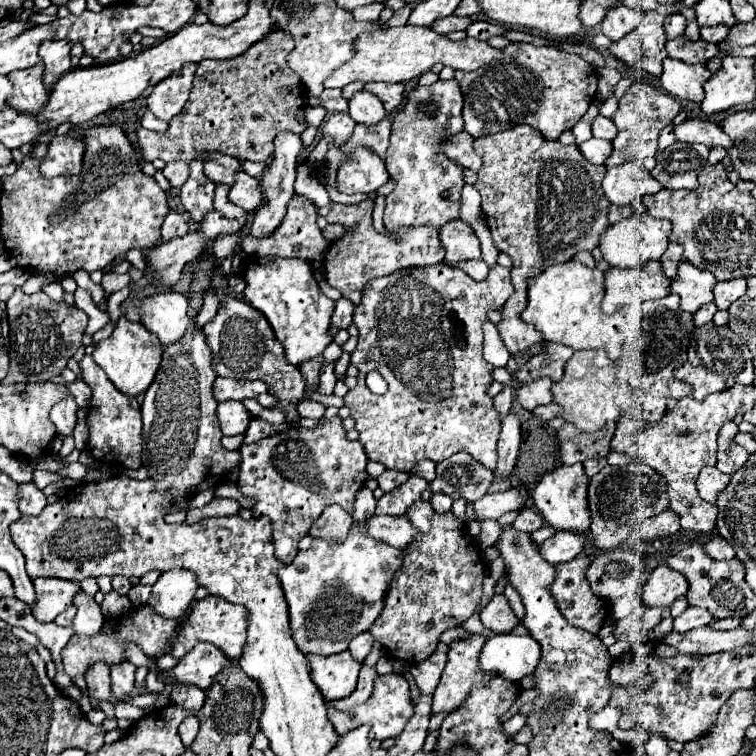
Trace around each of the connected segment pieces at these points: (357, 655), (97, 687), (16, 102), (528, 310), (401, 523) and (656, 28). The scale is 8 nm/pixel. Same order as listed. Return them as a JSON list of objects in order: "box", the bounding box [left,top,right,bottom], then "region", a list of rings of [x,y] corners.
[{"box":[348,632,374,664],"region":[[[362,632],[360,636],[356,636],[356,638],[350,642],[350,648],[348,648],[348,650],[350,650],[352,658],[362,664],[362,662],[366,660],[368,652],[372,650],[372,644],[374,644],[372,634],[370,634],[370,632]]]},{"box":[86,664,112,710],"region":[[[94,664],[88,670],[86,676],[88,682],[88,698],[94,710],[98,710],[98,702],[100,700],[110,700],[112,692],[110,692],[110,668],[106,668],[106,664]]]},{"box":[8,64,48,116],"region":[[[36,64],[26,70],[10,72],[8,78],[14,84],[14,92],[8,98],[8,106],[20,114],[40,116],[48,104],[48,92],[42,84],[44,64]]]},{"box":[522,260,642,360],"region":[[[578,260],[554,264],[542,274],[528,278],[528,306],[522,310],[522,320],[536,326],[546,342],[560,342],[574,350],[604,348],[612,360],[620,356],[630,360],[642,334],[642,304],[612,310],[602,304],[604,296],[604,272],[598,268],[588,268]]]},{"box":[364,516,418,550],"region":[[[374,516],[372,522],[368,524],[368,528],[364,528],[366,534],[370,534],[372,538],[384,540],[390,546],[396,546],[400,550],[406,548],[406,544],[410,544],[412,540],[418,540],[416,534],[416,526],[410,524],[408,516]]]},{"box":[610,4,679,76],"region":[[[671,4],[662,5],[662,8],[654,12],[646,12],[640,26],[636,26],[622,40],[610,44],[612,56],[637,71],[644,70],[648,74],[660,76],[662,60],[668,56],[664,50],[666,36],[662,28],[662,18],[674,13],[679,13],[679,9]]]}]

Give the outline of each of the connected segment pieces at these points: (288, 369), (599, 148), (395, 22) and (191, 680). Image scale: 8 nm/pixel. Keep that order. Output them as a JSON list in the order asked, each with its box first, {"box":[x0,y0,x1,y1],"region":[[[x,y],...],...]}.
[{"box":[204,296,306,420],"region":[[[226,296],[220,302],[218,314],[204,326],[204,334],[212,350],[212,366],[216,368],[218,376],[236,380],[262,380],[268,390],[280,398],[278,408],[284,410],[286,420],[292,420],[296,416],[296,404],[304,396],[306,384],[300,370],[288,364],[284,358],[284,348],[278,344],[272,326],[262,312],[240,298]]]},{"box":[580,138,612,164],"region":[[[590,138],[588,142],[580,144],[580,152],[592,162],[592,164],[604,164],[606,158],[612,152],[612,144],[602,138]]]},{"box":[374,4,412,28],"region":[[[406,4],[402,10],[396,10],[394,14],[392,14],[392,18],[388,20],[388,22],[374,22],[378,28],[392,28],[392,26],[406,26],[408,24],[408,16],[410,16],[410,12],[412,12],[412,6],[410,4]]]},{"box":[160,644,230,690],"region":[[[196,644],[188,656],[184,656],[178,666],[174,666],[172,670],[164,672],[160,676],[160,680],[164,684],[174,682],[174,684],[194,684],[202,690],[208,690],[216,676],[230,664],[230,658],[224,656],[224,652],[220,652],[220,648],[212,646],[212,644]]]}]

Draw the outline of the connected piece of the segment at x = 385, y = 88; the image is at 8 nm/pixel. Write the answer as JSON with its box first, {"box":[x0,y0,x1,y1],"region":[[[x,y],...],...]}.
{"box":[364,82,404,112],"region":[[[372,82],[372,84],[364,84],[364,90],[372,92],[374,96],[378,96],[380,102],[384,104],[386,112],[394,112],[402,104],[404,84],[380,84],[380,82]]]}

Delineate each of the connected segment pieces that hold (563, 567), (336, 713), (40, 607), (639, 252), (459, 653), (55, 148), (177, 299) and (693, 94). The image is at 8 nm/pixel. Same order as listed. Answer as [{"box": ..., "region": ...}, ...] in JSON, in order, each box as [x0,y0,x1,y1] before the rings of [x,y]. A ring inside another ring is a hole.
[{"box":[552,554,610,634],"region":[[[580,554],[576,556],[574,560],[566,562],[566,564],[560,564],[556,566],[558,568],[558,576],[556,576],[556,582],[552,584],[552,596],[560,608],[560,612],[566,616],[566,620],[572,624],[572,626],[578,626],[586,632],[592,632],[596,634],[600,628],[602,628],[602,622],[606,622],[610,618],[610,608],[608,608],[608,602],[604,600],[598,600],[592,590],[590,590],[590,584],[584,576],[584,570],[590,566],[590,558]]]},{"box":[328,674,414,740],"region":[[[400,674],[378,676],[372,696],[362,706],[356,706],[356,708],[350,708],[350,710],[342,712],[342,710],[334,708],[332,704],[328,704],[328,720],[332,722],[332,726],[336,728],[336,732],[340,736],[352,732],[354,728],[358,728],[362,724],[368,724],[370,726],[370,738],[376,738],[376,740],[396,738],[404,730],[404,726],[406,726],[408,718],[412,716],[412,712],[414,712],[414,708],[412,708],[412,700],[410,700],[408,682]]]},{"box":[34,578,80,622],"region":[[[36,578],[34,590],[38,596],[34,616],[40,622],[52,622],[60,612],[72,606],[76,592],[80,590],[78,582],[72,580],[56,580],[56,578]]]},{"box":[600,214,672,268],"region":[[[632,214],[630,218],[608,226],[608,230],[600,236],[600,250],[604,260],[610,266],[618,268],[636,268],[650,260],[660,260],[660,256],[668,248],[668,236],[672,230],[670,220],[652,218],[650,214]]]},{"box":[432,636,492,714],"region":[[[474,636],[450,644],[448,662],[434,692],[432,714],[450,714],[462,708],[476,684],[486,684],[492,676],[482,674],[478,668],[478,654],[486,638]]]},{"box":[40,136,84,178],"region":[[[56,136],[48,144],[48,154],[40,166],[46,178],[54,176],[76,176],[82,172],[84,142],[72,136]]]},{"box":[140,292,190,344],"region":[[[158,292],[142,300],[140,304],[142,324],[154,332],[162,344],[174,344],[184,336],[190,318],[190,302],[178,292]]]},{"box":[660,58,712,102],"region":[[[666,58],[664,72],[660,76],[660,84],[668,94],[672,94],[680,100],[702,102],[702,98],[704,98],[702,86],[710,76],[712,74],[708,72],[708,68],[704,64],[692,66],[682,60]]]}]

